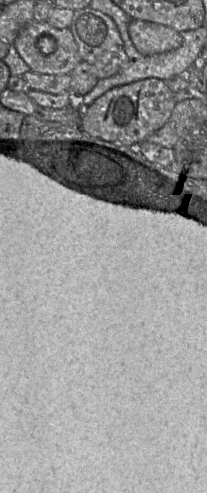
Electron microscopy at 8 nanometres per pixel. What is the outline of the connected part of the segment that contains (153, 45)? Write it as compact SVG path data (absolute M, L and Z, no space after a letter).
M131 20L129 35L136 49L145 56L175 50L183 43L180 32L162 24L143 20Z

